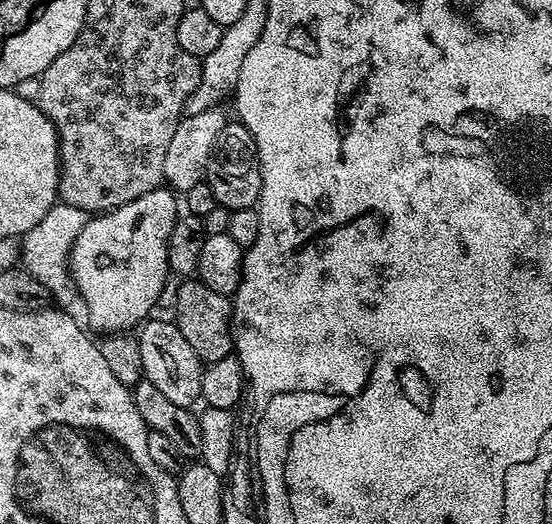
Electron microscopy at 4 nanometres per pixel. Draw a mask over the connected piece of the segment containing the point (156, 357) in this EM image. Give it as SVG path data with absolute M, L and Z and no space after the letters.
M155 317L145 321L139 332L137 340L141 351L144 378L153 383L157 391L160 391L161 395L164 395L165 399L171 403L192 408L193 403L198 402L202 396L200 383L203 370L203 362L193 351L193 347L186 342L174 322L163 321Z

